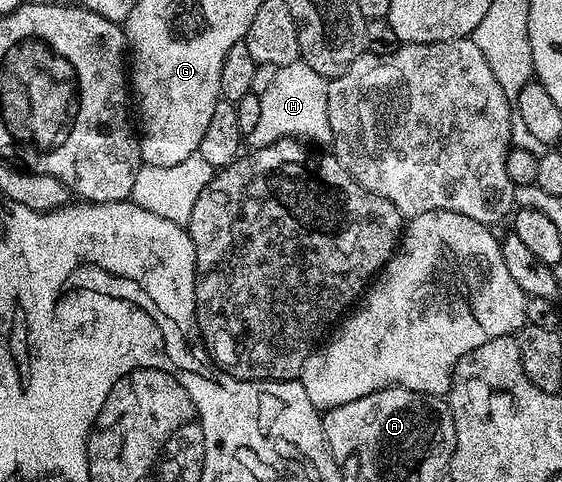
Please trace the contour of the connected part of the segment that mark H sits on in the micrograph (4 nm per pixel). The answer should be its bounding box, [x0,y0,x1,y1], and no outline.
[248,60,332,148]

